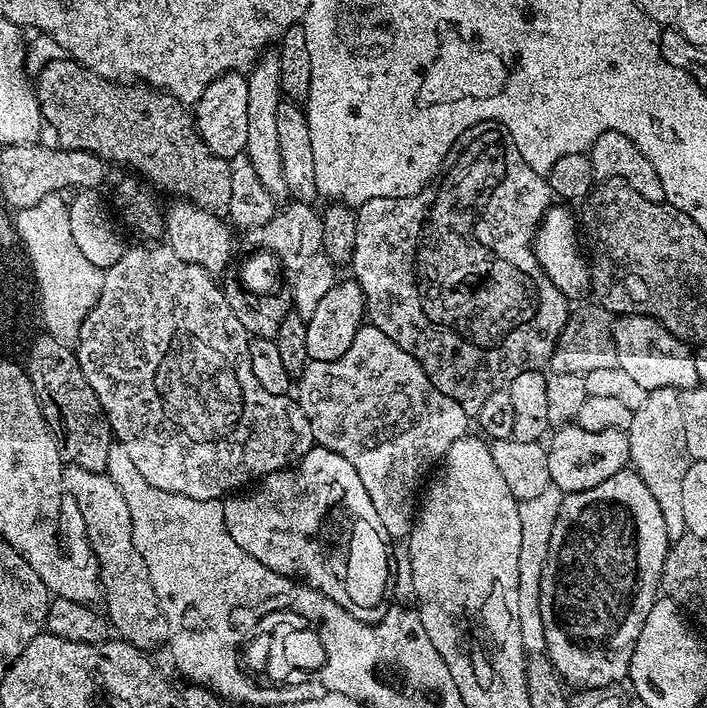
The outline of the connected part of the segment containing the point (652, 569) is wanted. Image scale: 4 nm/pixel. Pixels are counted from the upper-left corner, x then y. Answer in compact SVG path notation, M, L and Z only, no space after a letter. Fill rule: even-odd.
M625 470L614 474L610 478L606 478L606 482L597 484L590 490L582 490L581 492L569 492L560 501L560 509L558 510L558 518L554 522L554 534L550 538L550 554L546 566L542 570L542 590L540 591L540 605L542 606L542 624L546 626L546 642L548 647L546 654L551 658L552 664L556 667L557 672L560 673L565 685L571 686L573 689L579 690L581 688L610 688L619 685L619 680L623 681L628 675L628 667L630 666L630 658L634 654L634 646L638 642L638 634L642 634L642 622L646 622L646 614L650 614L650 606L654 606L654 602L661 595L662 585L660 579L664 573L664 563L666 562L666 554L670 547L670 541L666 534L666 522L662 522L662 510L658 510L658 501L654 498L654 494L650 494L649 487L646 482L642 482L642 478L634 470Z

